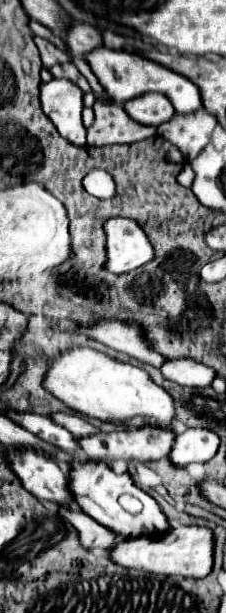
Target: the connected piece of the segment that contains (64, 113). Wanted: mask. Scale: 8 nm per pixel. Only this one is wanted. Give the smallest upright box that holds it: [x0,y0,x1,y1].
[40,80,86,146]

